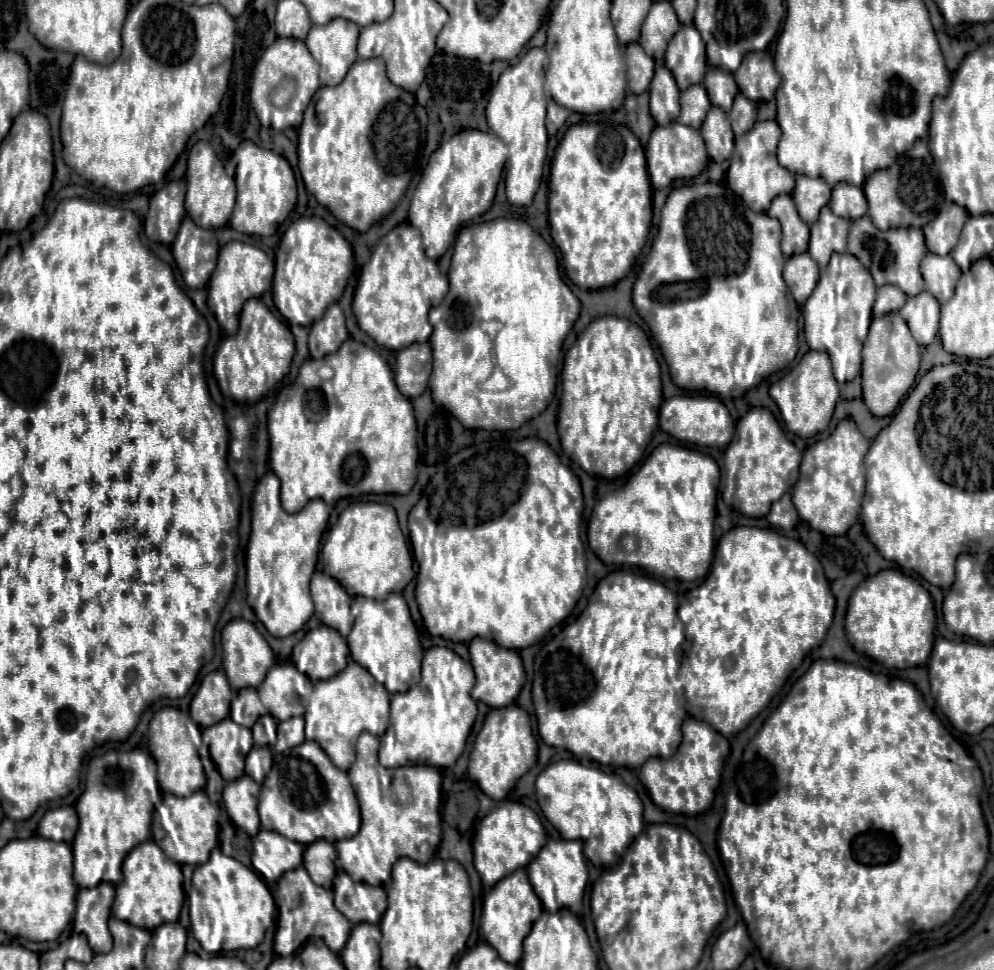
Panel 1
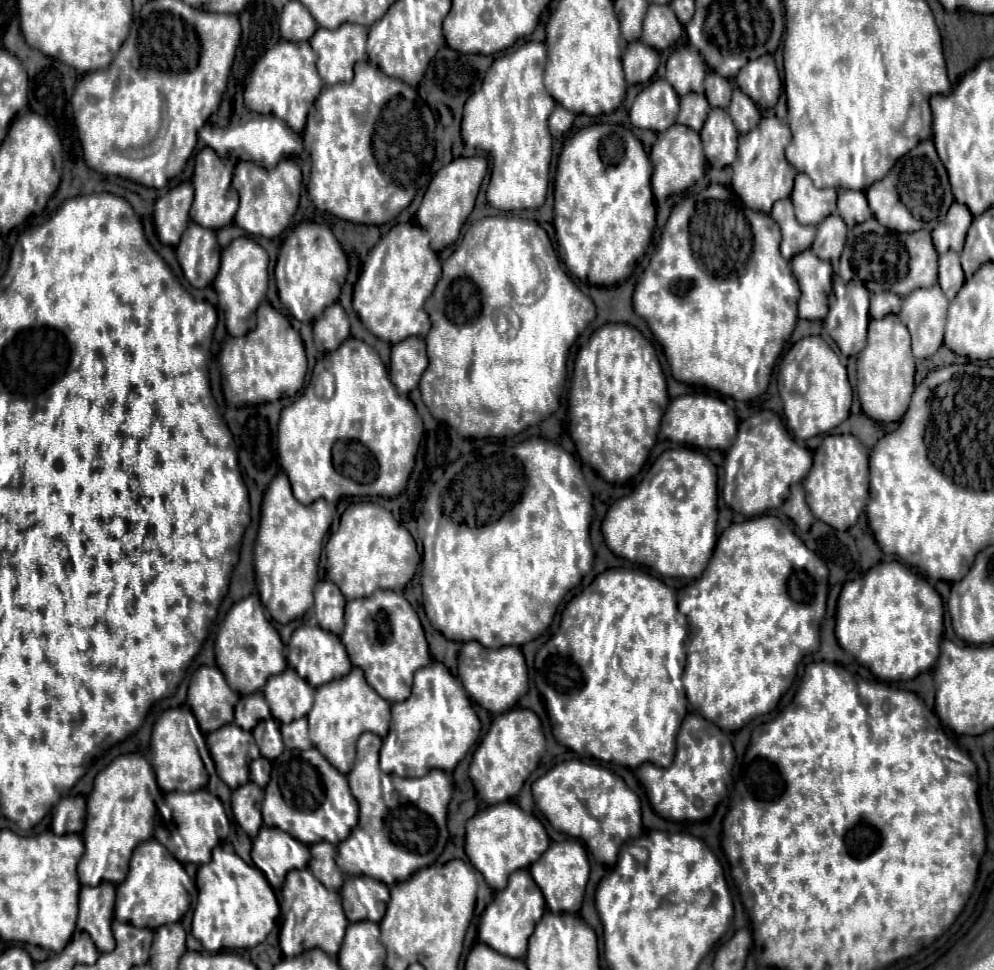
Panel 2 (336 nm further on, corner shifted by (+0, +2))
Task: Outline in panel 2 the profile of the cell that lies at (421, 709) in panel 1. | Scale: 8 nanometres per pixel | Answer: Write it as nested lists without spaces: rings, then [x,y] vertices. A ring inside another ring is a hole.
[[[433,661],[416,671],[412,695],[391,707],[390,730],[380,750],[380,768],[384,773],[400,777],[422,777],[432,769],[452,773],[458,761],[478,741],[478,715],[460,681],[440,662]]]

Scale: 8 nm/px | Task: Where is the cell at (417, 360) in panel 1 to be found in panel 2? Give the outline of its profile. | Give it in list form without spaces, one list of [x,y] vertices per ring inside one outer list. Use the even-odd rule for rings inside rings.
[[[408,337],[392,347],[390,359],[390,379],[400,395],[410,393],[418,387],[420,375],[428,365],[428,357],[424,355],[424,339]]]

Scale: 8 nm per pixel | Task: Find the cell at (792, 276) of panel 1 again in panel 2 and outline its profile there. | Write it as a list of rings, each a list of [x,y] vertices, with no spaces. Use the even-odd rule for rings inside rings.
[[[808,249],[792,259],[792,273],[800,285],[798,317],[822,321],[828,315],[832,295],[832,263],[816,259]]]

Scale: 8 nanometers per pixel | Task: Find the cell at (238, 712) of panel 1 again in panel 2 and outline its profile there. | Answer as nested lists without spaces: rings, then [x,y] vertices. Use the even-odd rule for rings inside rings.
[[[258,691],[256,695],[246,695],[236,705],[236,719],[234,723],[244,731],[252,731],[258,721],[272,717],[268,711],[268,703],[264,695]]]

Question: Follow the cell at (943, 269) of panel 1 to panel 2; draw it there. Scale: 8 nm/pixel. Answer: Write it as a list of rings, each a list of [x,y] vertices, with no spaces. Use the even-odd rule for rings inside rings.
[[[948,251],[944,255],[940,255],[940,269],[938,269],[938,283],[944,291],[944,295],[948,295],[948,299],[952,301],[956,297],[956,293],[960,291],[960,287],[964,285],[964,271],[960,267],[960,255],[954,251]]]

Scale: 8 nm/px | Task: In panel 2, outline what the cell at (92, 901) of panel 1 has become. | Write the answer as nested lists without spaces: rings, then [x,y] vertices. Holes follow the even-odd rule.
[[[100,883],[95,887],[83,886],[79,894],[77,930],[86,931],[100,953],[114,949],[112,921],[114,921],[114,895],[112,883]]]

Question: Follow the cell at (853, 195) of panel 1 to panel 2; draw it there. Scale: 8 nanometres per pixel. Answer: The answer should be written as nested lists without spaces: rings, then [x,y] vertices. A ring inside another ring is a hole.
[[[838,191],[838,215],[848,227],[864,223],[872,217],[864,191]]]

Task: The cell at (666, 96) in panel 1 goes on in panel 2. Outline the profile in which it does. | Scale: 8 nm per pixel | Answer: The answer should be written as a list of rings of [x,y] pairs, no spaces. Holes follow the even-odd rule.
[[[666,79],[652,81],[644,91],[638,93],[630,109],[630,121],[634,127],[650,131],[666,131],[676,123],[678,95]]]

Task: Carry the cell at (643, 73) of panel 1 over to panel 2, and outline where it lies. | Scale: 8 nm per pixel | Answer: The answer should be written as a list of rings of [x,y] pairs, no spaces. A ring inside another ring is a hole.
[[[640,41],[628,43],[628,49],[622,55],[628,85],[650,81],[658,69],[658,59],[658,51],[652,51],[652,47],[644,47]]]

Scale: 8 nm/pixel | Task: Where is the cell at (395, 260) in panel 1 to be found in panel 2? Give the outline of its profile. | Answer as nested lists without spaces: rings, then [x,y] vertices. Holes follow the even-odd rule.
[[[414,223],[394,225],[362,265],[358,283],[354,285],[354,311],[372,335],[392,345],[412,335],[424,337],[430,327],[424,301],[432,293],[436,279],[440,279],[440,261],[430,249],[428,233]]]

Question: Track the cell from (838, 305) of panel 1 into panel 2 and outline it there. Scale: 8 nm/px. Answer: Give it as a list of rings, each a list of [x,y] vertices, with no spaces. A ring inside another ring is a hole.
[[[834,277],[832,307],[828,313],[826,329],[836,341],[840,351],[850,357],[864,349],[866,329],[868,329],[868,291],[860,283],[844,283]]]

